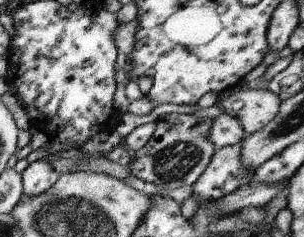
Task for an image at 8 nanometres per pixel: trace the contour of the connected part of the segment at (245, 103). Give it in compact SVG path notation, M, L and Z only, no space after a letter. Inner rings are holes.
M250 88L232 90L227 98L222 99L225 112L239 120L247 135L271 122L279 112L281 102L270 90Z

